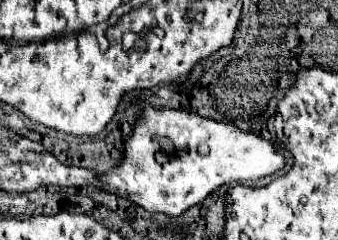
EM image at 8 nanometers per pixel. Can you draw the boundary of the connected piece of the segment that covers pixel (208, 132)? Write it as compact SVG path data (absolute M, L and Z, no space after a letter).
M145 105L143 117L137 121L133 135L125 143L125 155L117 169L101 177L101 185L109 191L127 197L131 203L143 207L151 213L167 213L167 215L181 215L189 207L201 203L211 191L225 183L239 183L249 179L261 179L273 175L275 171L285 167L283 155L279 155L269 139L255 131L243 131L233 123L215 121L201 117L191 111L177 111L177 109L153 109Z

